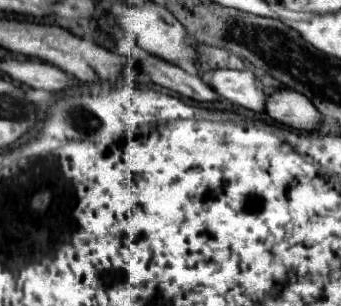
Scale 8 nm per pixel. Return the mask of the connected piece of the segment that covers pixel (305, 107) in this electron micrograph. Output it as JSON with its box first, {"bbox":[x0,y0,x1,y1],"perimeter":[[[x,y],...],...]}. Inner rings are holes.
{"bbox":[264,86,322,130],"perimeter":[[[286,86],[266,92],[264,110],[272,120],[298,130],[314,130],[322,120],[322,114],[306,96]]]}

